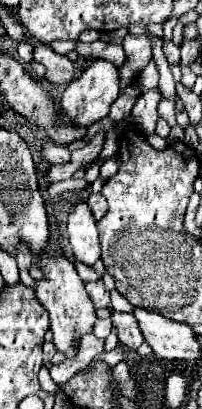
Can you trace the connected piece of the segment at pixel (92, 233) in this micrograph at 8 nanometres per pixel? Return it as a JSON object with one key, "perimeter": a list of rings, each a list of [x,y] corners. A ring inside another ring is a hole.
{"perimeter":[[[79,202],[71,208],[67,234],[69,234],[75,260],[93,266],[101,258],[101,244],[99,244],[95,218],[85,202]]]}

